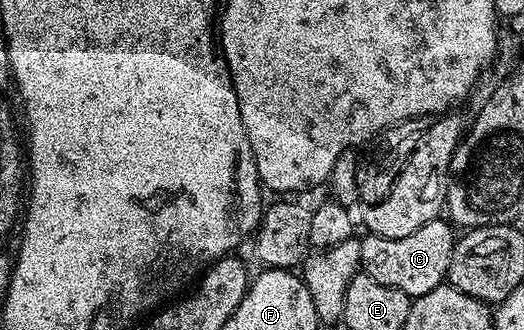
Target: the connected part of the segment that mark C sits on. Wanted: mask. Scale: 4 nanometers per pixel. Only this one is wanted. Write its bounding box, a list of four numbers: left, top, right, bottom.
[361,218,455,298]

